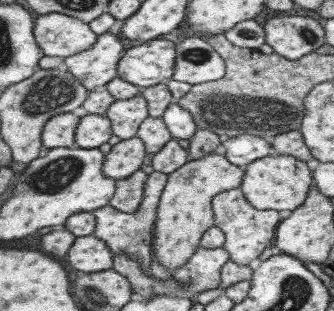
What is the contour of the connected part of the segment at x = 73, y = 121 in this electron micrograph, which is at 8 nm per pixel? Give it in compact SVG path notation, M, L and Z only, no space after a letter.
M72 112L61 113L45 121L40 141L47 149L71 147L74 130L80 117Z

